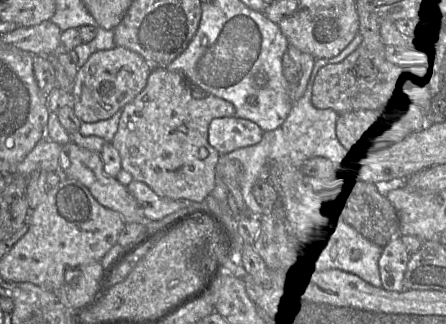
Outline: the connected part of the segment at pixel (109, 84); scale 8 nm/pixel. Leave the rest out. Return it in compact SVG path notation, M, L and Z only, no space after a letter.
M125 47L95 52L78 69L73 82L71 94L75 115L85 123L111 118L146 87L152 71L141 55Z

